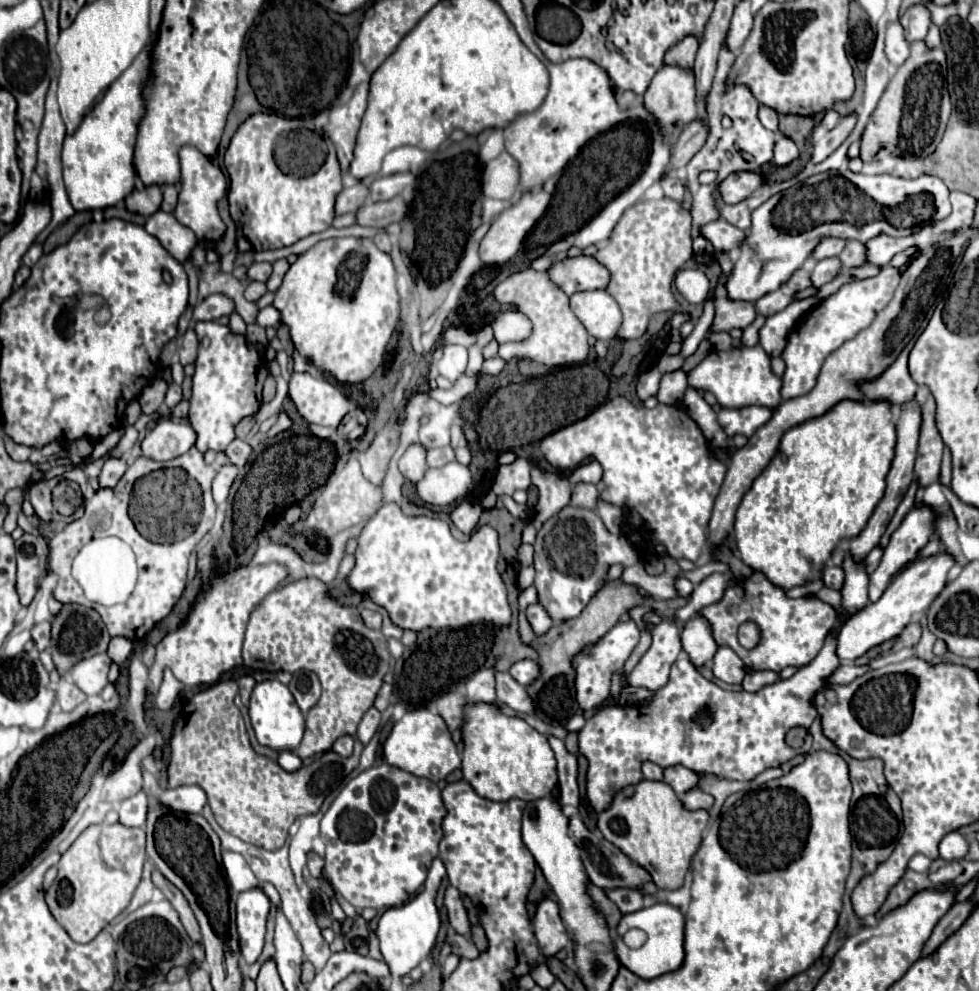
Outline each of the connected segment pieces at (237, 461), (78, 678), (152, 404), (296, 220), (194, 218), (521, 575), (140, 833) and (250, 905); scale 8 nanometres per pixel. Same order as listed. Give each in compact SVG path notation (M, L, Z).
M233 439L225 453L227 453L227 457L229 457L229 461L231 461L233 465L245 467L247 461L249 461L249 457L251 457L251 451L253 451L253 449L251 449L251 445L249 445L247 441L243 441L243 439Z
M99 653L91 659L77 663L69 671L69 675L85 695L99 695L107 685L109 665L111 665L111 659L107 657L107 653Z
M155 379L153 383L149 383L141 395L137 397L137 401L141 403L141 409L145 415L153 415L161 405L163 405L163 399L165 399L165 393L167 393L167 383L163 379Z
M273 113L251 115L233 135L225 153L229 173L229 211L237 227L239 251L267 251L293 245L295 241L331 227L335 217L335 197L343 189L341 169L333 151L311 177L291 177L279 171L273 159L277 135L285 129L285 119Z
M189 145L183 147L179 159L181 159L181 193L175 209L177 221L193 229L197 239L201 241L219 241L225 233L225 223L219 217L217 203L227 193L228 180L221 173L221 169L215 163L211 163L203 153L199 153L195 147Z
M533 566L522 568L517 574L517 584L520 591L525 590L527 587L531 586L535 578L535 569Z
M121 823L89 825L61 855L59 875L47 891L47 905L77 943L95 939L131 901L145 863L145 831Z
M261 887L239 893L237 899L237 933L243 959L251 965L259 959L265 939L265 921L271 903Z

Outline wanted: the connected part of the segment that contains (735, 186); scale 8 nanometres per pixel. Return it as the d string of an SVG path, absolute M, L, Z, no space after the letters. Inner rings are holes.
M731 173L727 179L719 183L719 193L725 203L735 205L749 197L757 187L763 185L763 177L759 173Z

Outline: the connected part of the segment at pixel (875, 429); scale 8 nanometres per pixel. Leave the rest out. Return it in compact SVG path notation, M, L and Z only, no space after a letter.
M841 401L839 405L835 405L825 415L821 415L817 419L811 419L811 421L805 421L805 423L789 429L783 435L781 445L779 445L775 457L763 469L763 473L753 481L753 487L745 493L745 497L743 497L743 501L741 501L739 509L737 509L733 533L735 533L737 549L739 549L739 555L741 555L743 563L749 565L753 571L761 571L767 577L767 581L771 581L775 587L779 587L783 591L799 587L799 585L807 585L811 581L817 581L823 575L825 561L831 557L835 545L839 541L843 541L843 539L853 539L855 535L859 535L859 531L865 527L867 519L871 517L873 509L881 501L881 497L885 493L885 477L887 477L889 467L891 467L895 443L897 443L897 431L895 431L895 423L891 419L891 405L885 403L885 401L881 401L881 403L879 401Z

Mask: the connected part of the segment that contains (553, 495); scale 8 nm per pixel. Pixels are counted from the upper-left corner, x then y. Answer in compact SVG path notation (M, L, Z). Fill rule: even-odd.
M533 465L531 469L531 481L539 489L539 503L533 517L533 525L539 529L549 517L559 513L565 505L569 505L571 483L567 477L561 477L557 473L547 473L537 465Z

